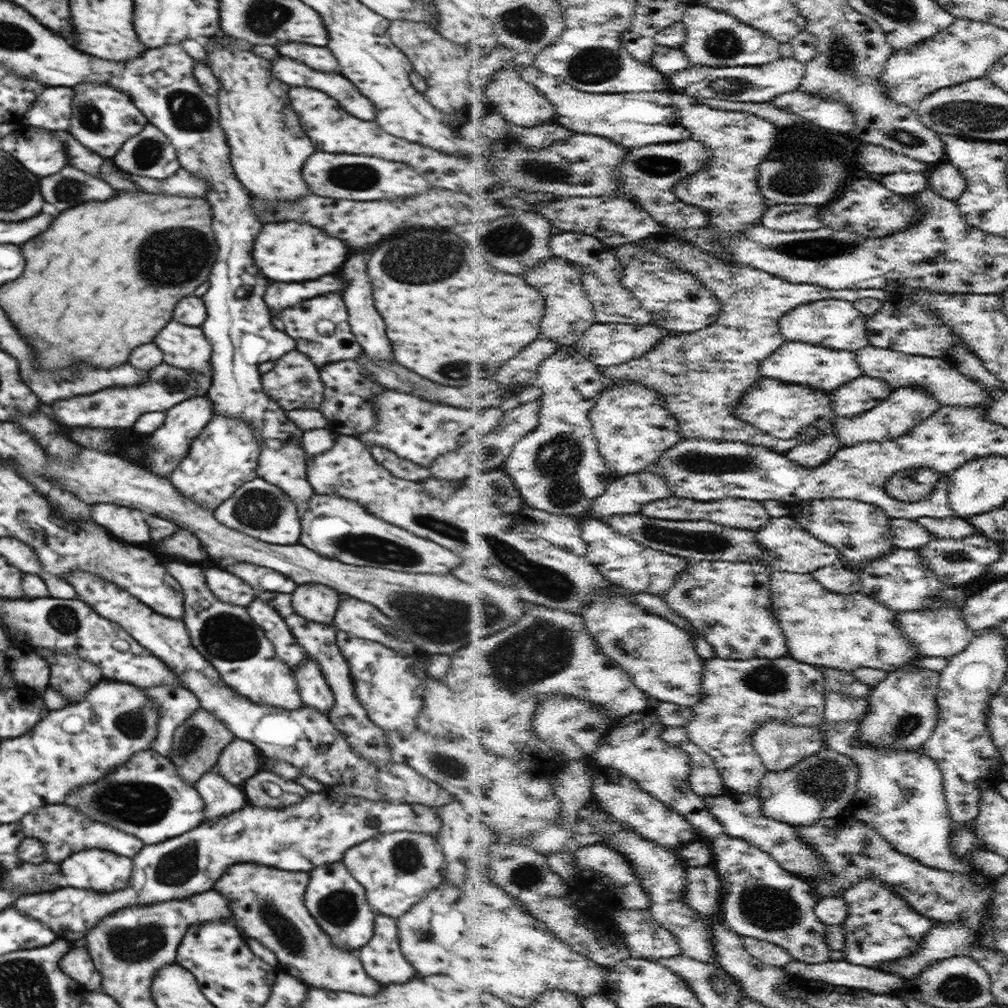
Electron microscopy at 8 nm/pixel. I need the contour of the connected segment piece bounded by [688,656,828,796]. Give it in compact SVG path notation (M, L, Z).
M792 656L777 658L756 657L750 660L736 660L716 657L708 659L703 680L705 699L691 709L694 718L689 724L691 739L709 752L718 765L718 770L724 777L729 792L738 792L759 796L762 781L771 770L766 766L760 752L756 752L754 744L755 732L764 723L782 721L798 726L821 726L827 715L828 687L826 673L813 664L798 660Z

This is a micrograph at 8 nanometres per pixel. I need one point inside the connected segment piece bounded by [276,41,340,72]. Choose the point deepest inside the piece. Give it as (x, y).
(321, 58)

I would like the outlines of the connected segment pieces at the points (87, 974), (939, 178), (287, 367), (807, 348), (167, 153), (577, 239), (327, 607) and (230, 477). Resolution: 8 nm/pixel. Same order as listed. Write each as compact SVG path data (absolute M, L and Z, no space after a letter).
M86 946L70 949L59 961L59 967L86 991L100 990L102 978Z
M938 163L936 169L930 174L930 187L940 196L956 201L962 194L967 193L968 181L965 176L952 164Z
M292 350L282 356L274 367L261 375L263 391L286 410L317 409L324 400L324 383L319 368L301 351Z
M788 341L775 355L767 359L762 366L764 376L796 384L806 384L826 391L838 390L865 375L858 363L858 354L854 351L842 351L828 348L822 344Z
M146 124L136 136L129 138L120 147L118 154L113 156L118 168L129 174L138 176L150 176L160 180L172 176L181 166L179 163L176 149L171 140L153 124Z
M572 230L554 236L553 249L560 258L580 263L585 268L584 288L586 288L586 292L590 293L590 298L594 302L597 322L634 325L653 323L652 314L644 308L636 294L625 287L623 281L625 268L617 252L617 247L609 247L597 236Z
M323 584L297 585L291 592L293 609L306 620L332 624L339 605L339 592Z
M215 414L212 421L198 434L191 442L188 454L182 462L169 474L169 481L174 485L175 490L200 506L215 509L238 490L245 482L254 480L257 477L258 457L262 451L254 438L254 431L242 418L235 416L222 416Z

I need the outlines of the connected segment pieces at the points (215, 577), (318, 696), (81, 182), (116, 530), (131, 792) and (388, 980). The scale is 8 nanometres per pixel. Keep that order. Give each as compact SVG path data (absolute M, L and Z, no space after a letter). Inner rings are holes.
M204 568L204 573L208 588L218 600L246 607L255 599L257 591L235 574L222 568Z
M308 657L294 670L301 701L318 712L328 713L335 703L331 686L324 680L320 667L314 659Z
M72 166L62 168L54 176L42 178L40 192L46 202L56 206L58 212L80 206L82 198L84 198L84 202L110 200L116 194L104 180L88 176Z
M117 504L91 505L91 520L104 527L117 540L128 545L145 546L151 541L150 527L146 524L148 514L136 508L128 508Z
M151 748L135 752L114 772L106 773L94 784L72 791L63 804L78 809L78 813L90 820L109 824L142 840L146 846L180 837L202 824L204 817L204 801L195 786L180 777L167 756Z
M375 916L372 938L356 955L368 976L382 984L404 984L416 974L399 947L397 919L390 916Z

